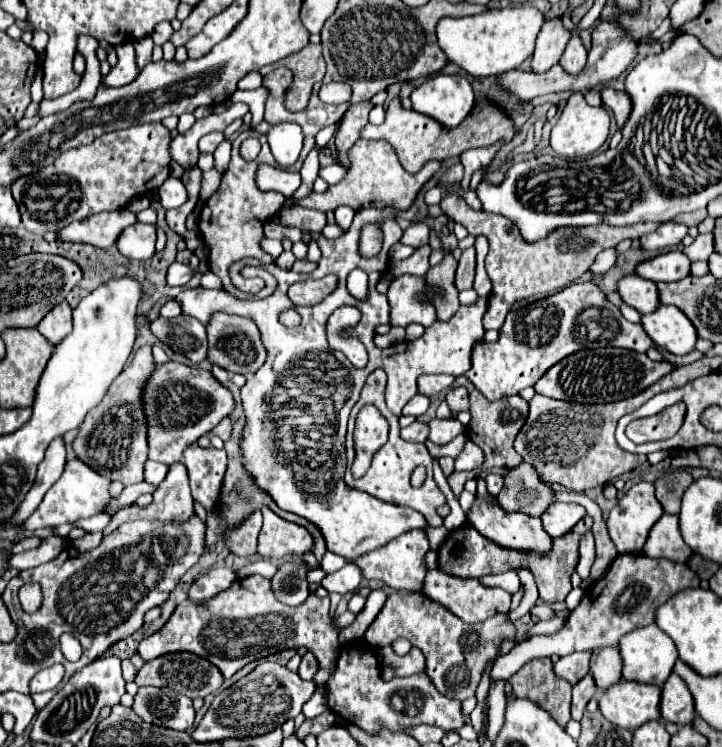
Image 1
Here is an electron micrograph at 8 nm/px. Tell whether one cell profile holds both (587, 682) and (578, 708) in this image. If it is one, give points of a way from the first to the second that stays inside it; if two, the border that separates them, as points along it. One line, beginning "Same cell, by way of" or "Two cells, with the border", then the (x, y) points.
Same cell, by way of (577, 695)

